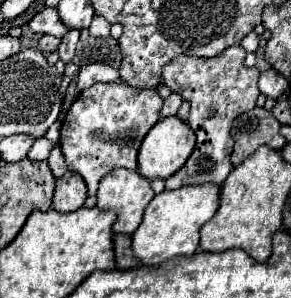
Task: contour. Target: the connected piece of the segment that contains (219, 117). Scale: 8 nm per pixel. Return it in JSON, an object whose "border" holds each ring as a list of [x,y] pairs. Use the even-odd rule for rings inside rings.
{"border":[[[233,45],[215,57],[177,57],[163,67],[163,83],[179,93],[191,103],[189,127],[197,135],[197,145],[187,159],[187,163],[169,179],[165,179],[165,189],[179,189],[183,185],[223,185],[225,177],[231,173],[233,165],[229,155],[233,151],[231,123],[239,113],[255,107],[259,97],[257,79],[259,69],[247,69],[243,65],[247,51],[241,45]]]}

